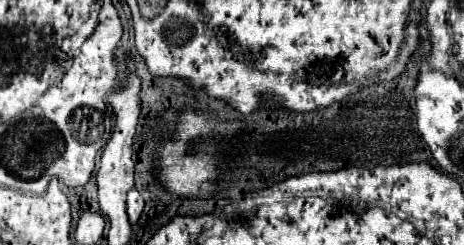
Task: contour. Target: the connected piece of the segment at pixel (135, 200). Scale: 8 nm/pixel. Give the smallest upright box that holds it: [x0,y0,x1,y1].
[126,189,144,223]

